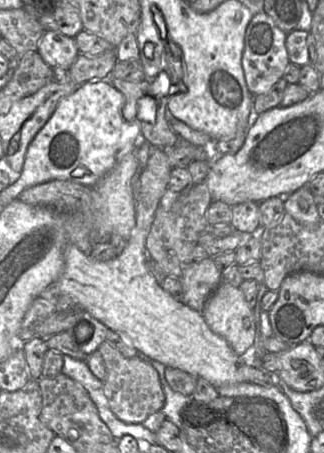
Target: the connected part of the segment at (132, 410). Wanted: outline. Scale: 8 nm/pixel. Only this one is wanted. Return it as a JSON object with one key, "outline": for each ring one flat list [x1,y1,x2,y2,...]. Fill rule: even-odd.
{"outline":[[109,341,103,342,97,350,103,358,106,377,103,381,105,396,115,416,130,424,143,424,153,413,161,411,165,395,157,370,139,359,124,357]]}

